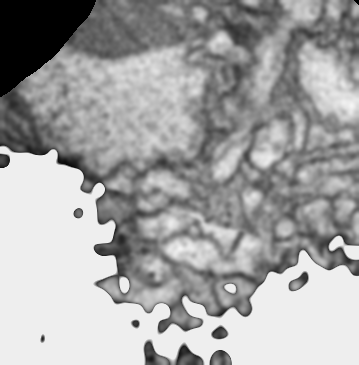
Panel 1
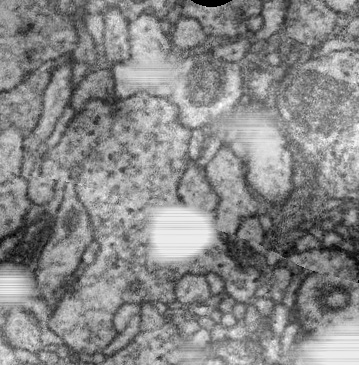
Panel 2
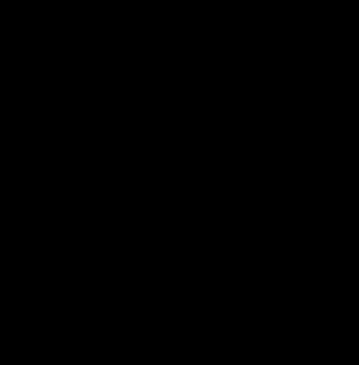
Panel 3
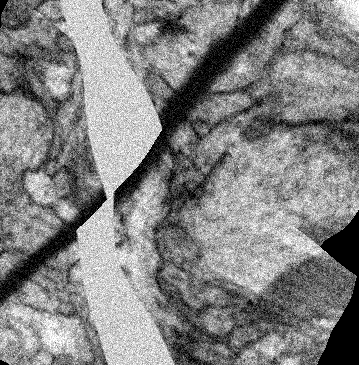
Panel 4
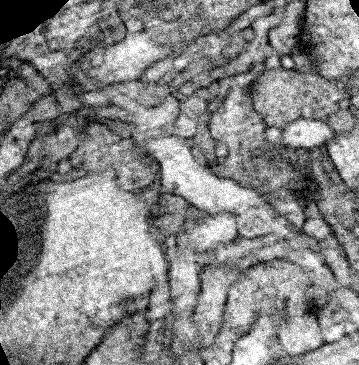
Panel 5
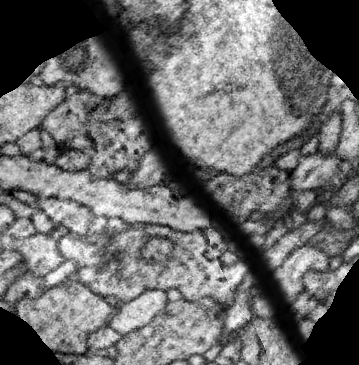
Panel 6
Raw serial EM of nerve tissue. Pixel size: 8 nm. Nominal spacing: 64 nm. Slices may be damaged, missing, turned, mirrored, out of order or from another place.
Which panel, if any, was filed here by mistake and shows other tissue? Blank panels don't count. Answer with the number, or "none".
2

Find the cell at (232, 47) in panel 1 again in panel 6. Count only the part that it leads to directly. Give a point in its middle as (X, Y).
(314, 171)

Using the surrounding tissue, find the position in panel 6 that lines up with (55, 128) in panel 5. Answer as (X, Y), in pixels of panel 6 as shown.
(316, 196)

